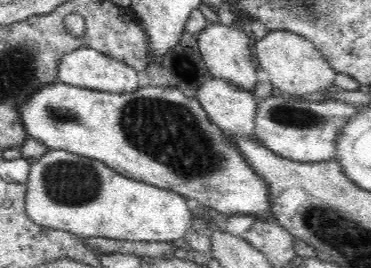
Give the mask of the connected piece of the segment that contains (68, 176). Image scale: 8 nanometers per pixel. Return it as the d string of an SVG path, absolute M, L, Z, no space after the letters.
M48 150L38 160L31 161L24 208L36 224L49 229L65 230L82 239L102 237L114 241L153 243L170 242L186 236L197 215L194 204L176 191L116 174L116 170L103 162L67 150Z

